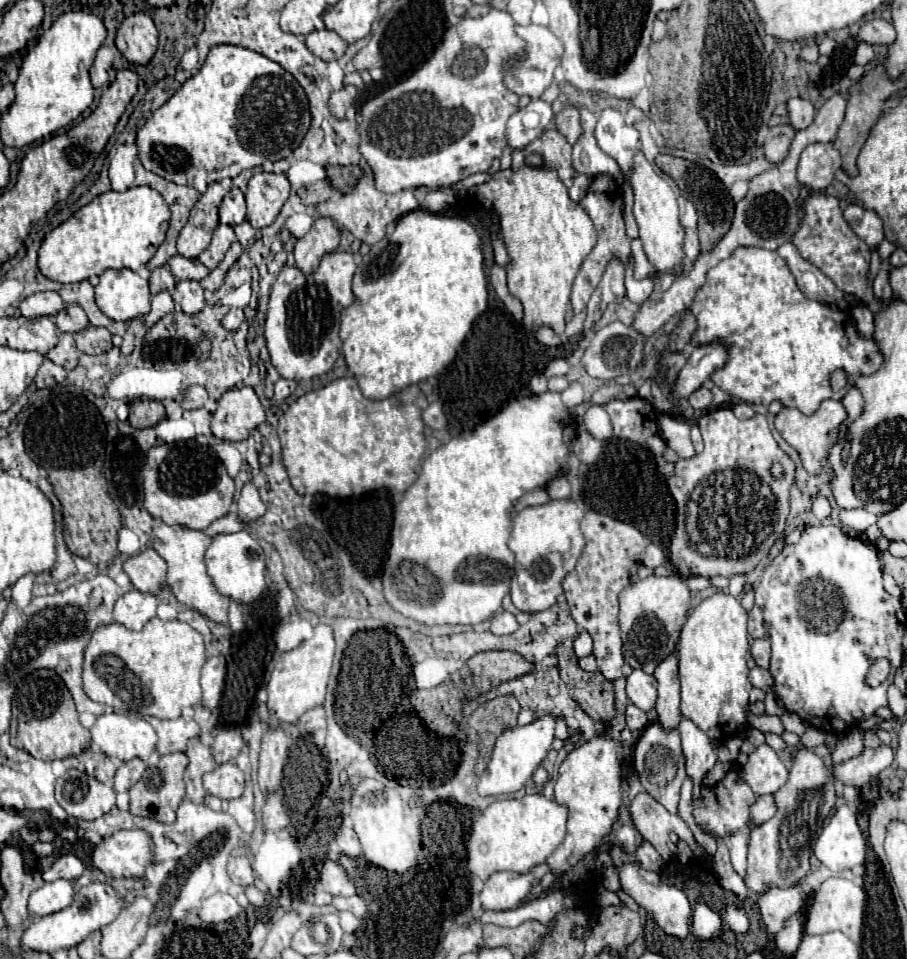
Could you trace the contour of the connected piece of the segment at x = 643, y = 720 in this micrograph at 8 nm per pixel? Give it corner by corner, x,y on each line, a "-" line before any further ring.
628,704
626,708
626,724
630,730
638,730
642,732
646,726
648,726
648,718
646,718
646,712
636,708
634,704

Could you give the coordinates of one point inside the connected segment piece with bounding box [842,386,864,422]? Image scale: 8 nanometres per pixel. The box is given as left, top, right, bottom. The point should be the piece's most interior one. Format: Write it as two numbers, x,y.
853,403

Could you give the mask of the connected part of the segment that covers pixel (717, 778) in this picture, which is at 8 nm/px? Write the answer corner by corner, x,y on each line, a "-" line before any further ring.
716,762
700,782
700,798
692,800
692,810
694,810
694,822
698,828
702,828
706,834
718,836
726,842
734,870
740,876
744,876
750,832
758,826
758,824
754,824
752,816
750,816
750,808
756,804
758,796
740,776
740,770
742,768
738,762

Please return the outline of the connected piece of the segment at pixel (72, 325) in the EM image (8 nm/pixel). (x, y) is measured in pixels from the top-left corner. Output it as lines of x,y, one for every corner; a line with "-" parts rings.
68,304
60,314
56,314
54,322
62,332
68,332
68,334
76,334
88,326
86,312
78,304

